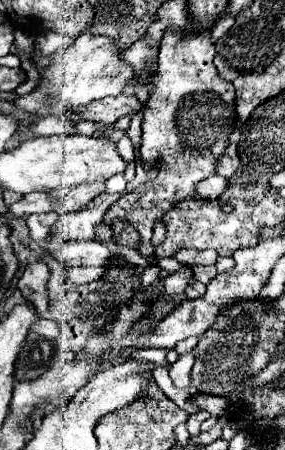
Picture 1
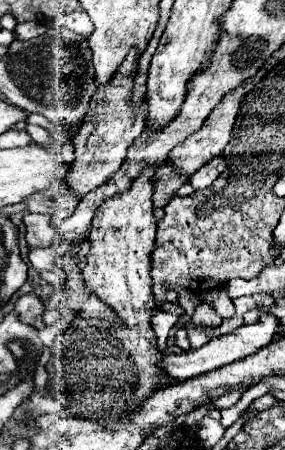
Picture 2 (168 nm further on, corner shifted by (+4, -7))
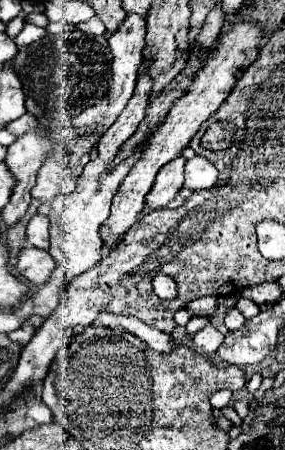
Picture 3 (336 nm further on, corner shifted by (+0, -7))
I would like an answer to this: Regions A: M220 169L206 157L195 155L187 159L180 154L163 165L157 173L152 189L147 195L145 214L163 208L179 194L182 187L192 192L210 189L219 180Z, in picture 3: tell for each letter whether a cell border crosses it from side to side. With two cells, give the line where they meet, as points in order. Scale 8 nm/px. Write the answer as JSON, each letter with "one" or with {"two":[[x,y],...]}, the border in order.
{"A":{"two":[[189,160],[184,165],[183,186]]}}

